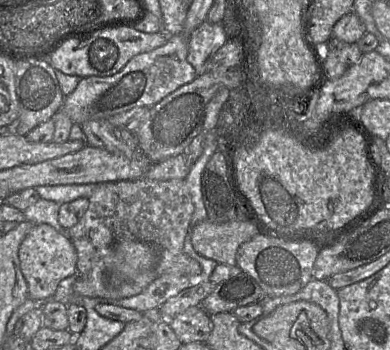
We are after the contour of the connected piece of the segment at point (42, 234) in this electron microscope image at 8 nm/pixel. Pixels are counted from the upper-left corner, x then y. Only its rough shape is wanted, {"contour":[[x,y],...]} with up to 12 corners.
{"contour":[[33,226],[19,247],[29,299],[51,300],[77,273],[71,240]]}

